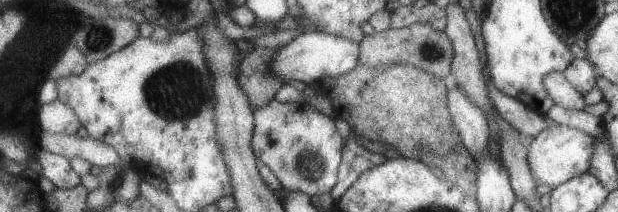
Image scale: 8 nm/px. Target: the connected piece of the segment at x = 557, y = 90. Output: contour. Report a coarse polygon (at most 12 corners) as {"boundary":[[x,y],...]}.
{"boundary":[[548,72],[543,84],[556,105],[574,111],[584,96],[565,72]]}

